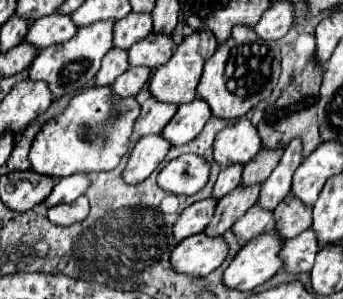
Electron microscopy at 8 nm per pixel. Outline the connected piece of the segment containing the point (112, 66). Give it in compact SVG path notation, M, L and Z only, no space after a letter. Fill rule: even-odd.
M110 49L102 59L102 67L96 75L96 85L112 85L112 81L128 69L128 51L124 49Z

